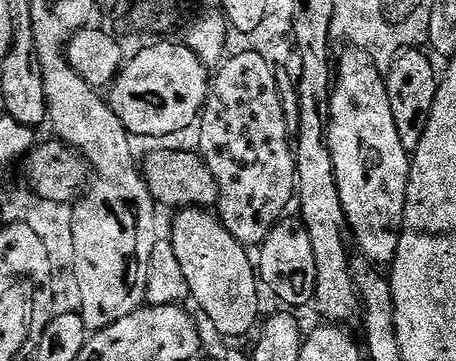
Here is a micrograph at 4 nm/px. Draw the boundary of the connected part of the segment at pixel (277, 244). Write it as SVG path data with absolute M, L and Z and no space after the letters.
M283 217L268 233L268 237L260 244L256 255L256 271L260 283L266 287L282 303L290 307L302 307L314 299L316 289L316 253L312 253L312 237L308 237L308 229L301 218Z

